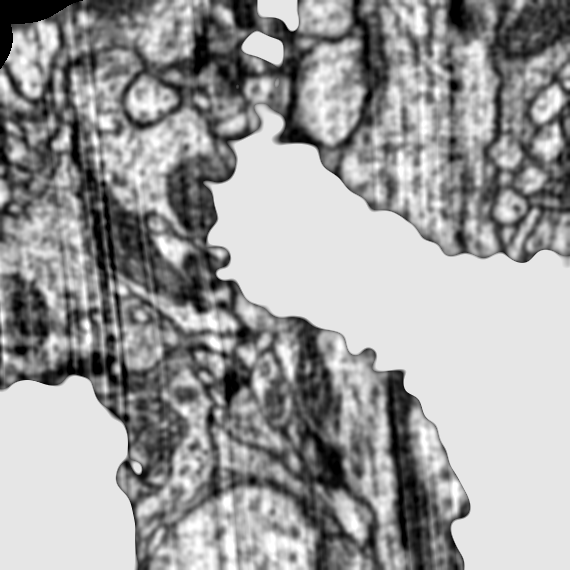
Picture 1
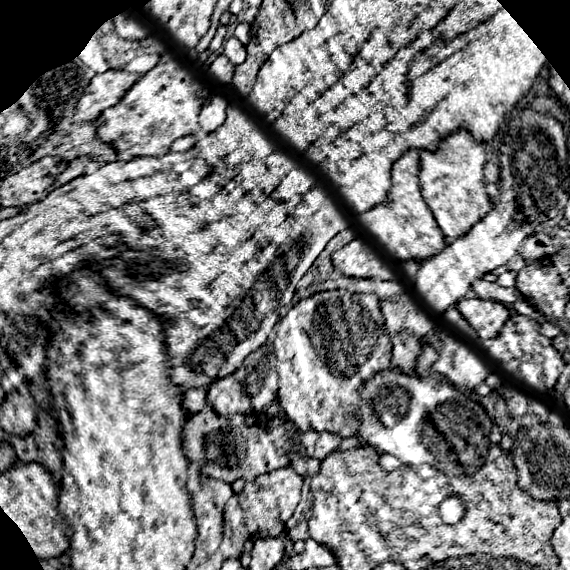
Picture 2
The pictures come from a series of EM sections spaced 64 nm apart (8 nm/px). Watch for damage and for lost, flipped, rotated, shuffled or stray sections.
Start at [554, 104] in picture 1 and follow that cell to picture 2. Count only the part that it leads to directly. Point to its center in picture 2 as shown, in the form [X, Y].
[233, 51]

